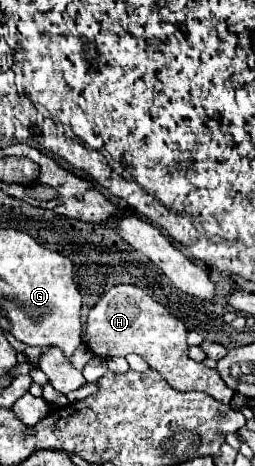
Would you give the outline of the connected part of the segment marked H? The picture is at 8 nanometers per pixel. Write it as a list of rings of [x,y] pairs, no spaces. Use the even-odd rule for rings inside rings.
[[[119,284],[107,289],[99,303],[87,315],[85,345],[99,357],[125,357],[129,353],[141,355],[151,369],[159,371],[165,381],[177,391],[203,391],[221,403],[229,403],[233,391],[223,383],[217,369],[207,369],[187,355],[187,329],[161,303],[153,301],[143,289],[131,284]]]

